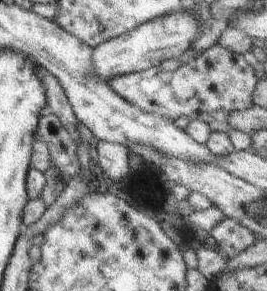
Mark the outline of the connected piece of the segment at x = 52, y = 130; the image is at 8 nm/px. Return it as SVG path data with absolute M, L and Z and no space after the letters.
M46 110L40 116L35 139L43 141L49 149L51 163L54 164L68 179L79 175L80 165L76 154L76 142L70 137L69 131L64 129L58 116Z

